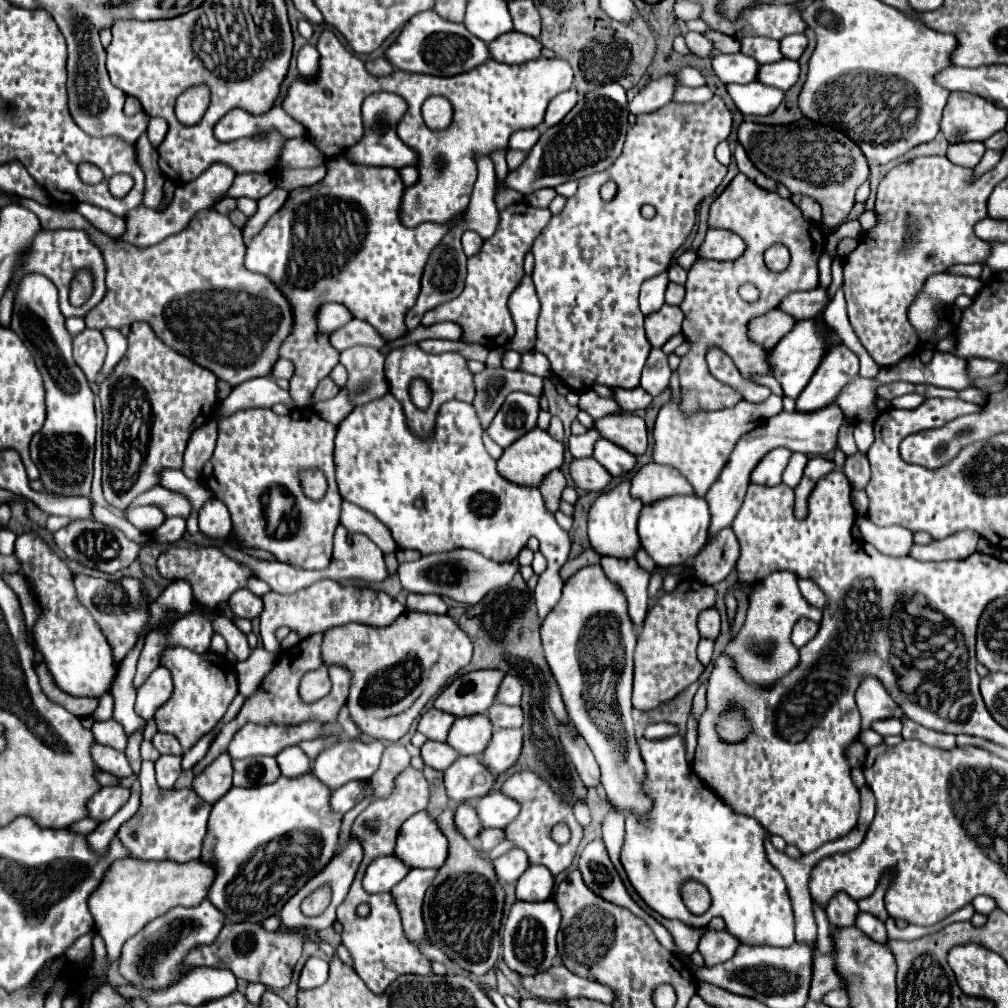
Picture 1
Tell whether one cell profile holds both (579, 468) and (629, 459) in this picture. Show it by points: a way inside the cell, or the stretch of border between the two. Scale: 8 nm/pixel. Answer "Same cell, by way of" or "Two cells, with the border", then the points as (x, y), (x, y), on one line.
Two cells, with the border (592, 457), (595, 458), (595, 460), (597, 460), (597, 462), (599, 462), (601, 466), (604, 466), (614, 479)

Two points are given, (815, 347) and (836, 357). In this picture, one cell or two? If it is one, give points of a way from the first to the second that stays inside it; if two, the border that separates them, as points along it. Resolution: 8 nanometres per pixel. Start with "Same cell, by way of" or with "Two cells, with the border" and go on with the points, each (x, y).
Two cells, with the border (796, 400), (811, 381), (818, 365), (821, 365), (825, 354), (835, 346), (844, 345)

